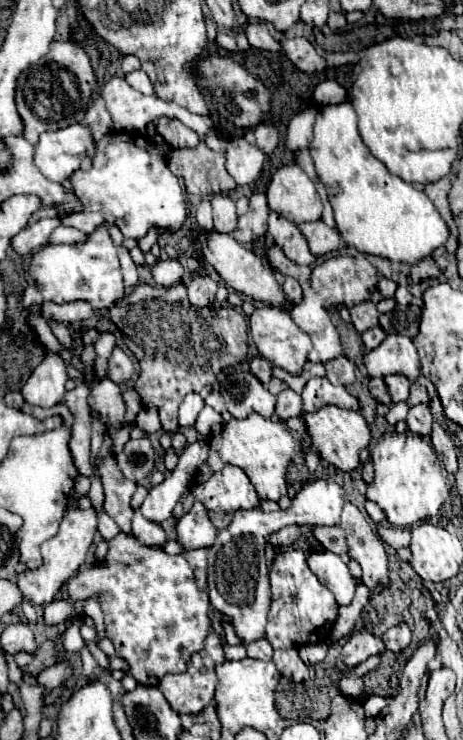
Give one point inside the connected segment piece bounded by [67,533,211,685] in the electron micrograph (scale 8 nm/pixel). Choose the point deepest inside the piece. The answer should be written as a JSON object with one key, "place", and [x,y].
{"place":[156,617]}

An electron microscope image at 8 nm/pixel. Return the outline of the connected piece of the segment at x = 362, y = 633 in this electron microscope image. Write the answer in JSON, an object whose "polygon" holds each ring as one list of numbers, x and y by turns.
{"polygon":[[361,627,359,631,355,631,343,645,341,657,343,663,347,667,357,667,359,663,363,663,367,657,375,655,375,653,383,653,385,651,385,641,381,635,371,633,367,627]]}

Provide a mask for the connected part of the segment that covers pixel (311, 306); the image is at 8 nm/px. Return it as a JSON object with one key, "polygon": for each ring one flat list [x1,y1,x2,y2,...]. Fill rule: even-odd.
{"polygon":[[341,255,341,257,331,257,323,261,321,265,315,265,311,271,309,287,303,289,303,301,291,309,291,319,311,337,313,349,309,353,309,361,321,361,327,363,331,359,337,359,343,355,343,345,339,339,339,333,335,325,329,319,329,307,335,305,345,305,347,309,369,301,371,293,377,291,379,285,379,273,375,265,371,265,365,257,351,257,351,255]]}

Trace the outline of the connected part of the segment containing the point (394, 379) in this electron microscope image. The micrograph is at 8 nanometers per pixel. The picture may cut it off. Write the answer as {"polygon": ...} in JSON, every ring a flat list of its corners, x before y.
{"polygon":[[387,375,387,377,385,377,385,383,387,383,387,389,389,389,389,393,391,393,393,403,405,401,405,399,409,397,411,381,409,381,405,375]]}

